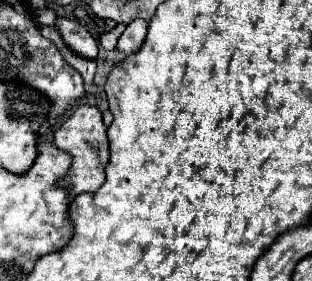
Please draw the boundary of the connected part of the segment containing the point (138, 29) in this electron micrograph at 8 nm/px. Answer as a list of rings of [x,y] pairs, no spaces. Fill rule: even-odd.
[[[133,19],[125,31],[121,33],[119,41],[117,41],[117,51],[123,53],[125,57],[133,55],[135,51],[139,51],[139,47],[145,41],[145,33],[147,33],[147,23],[143,19]]]

